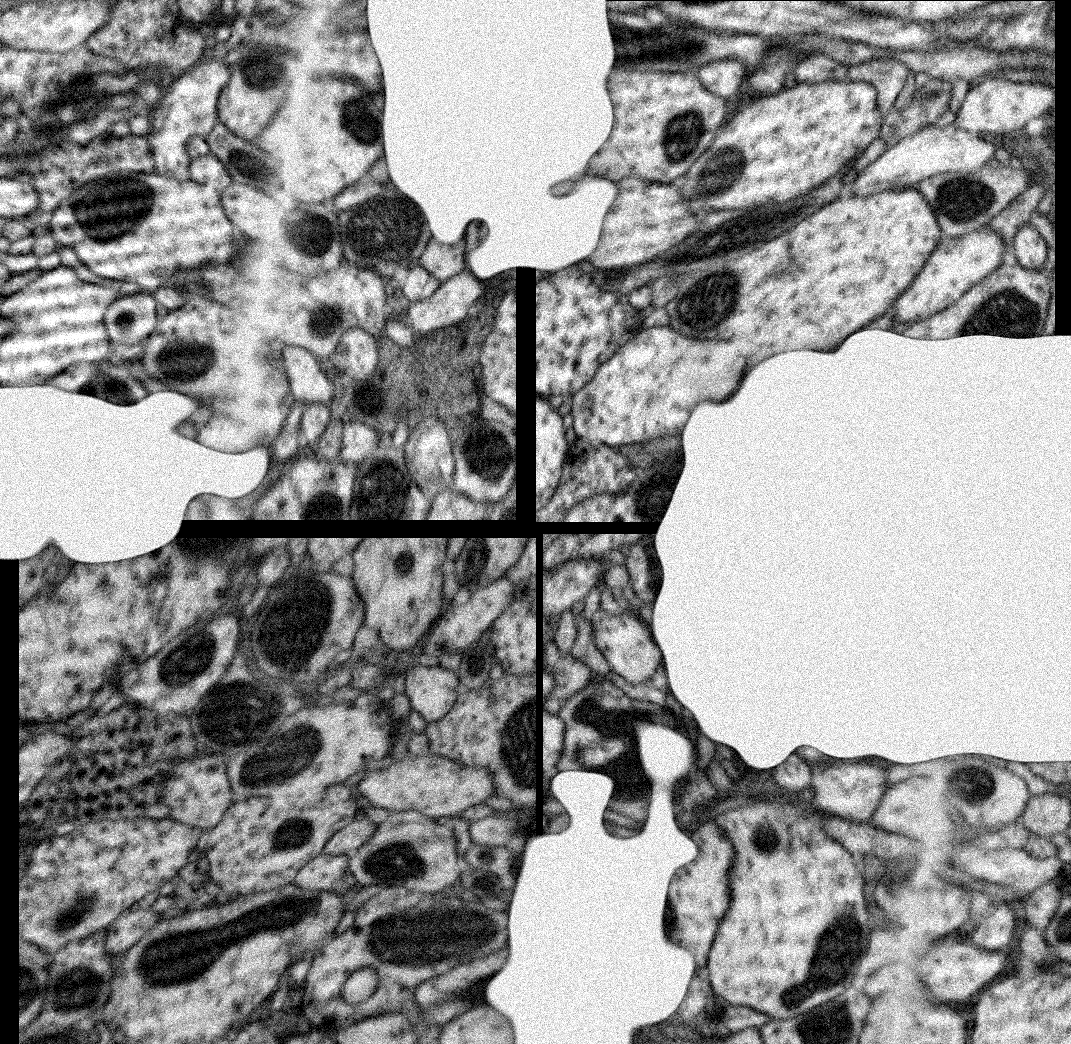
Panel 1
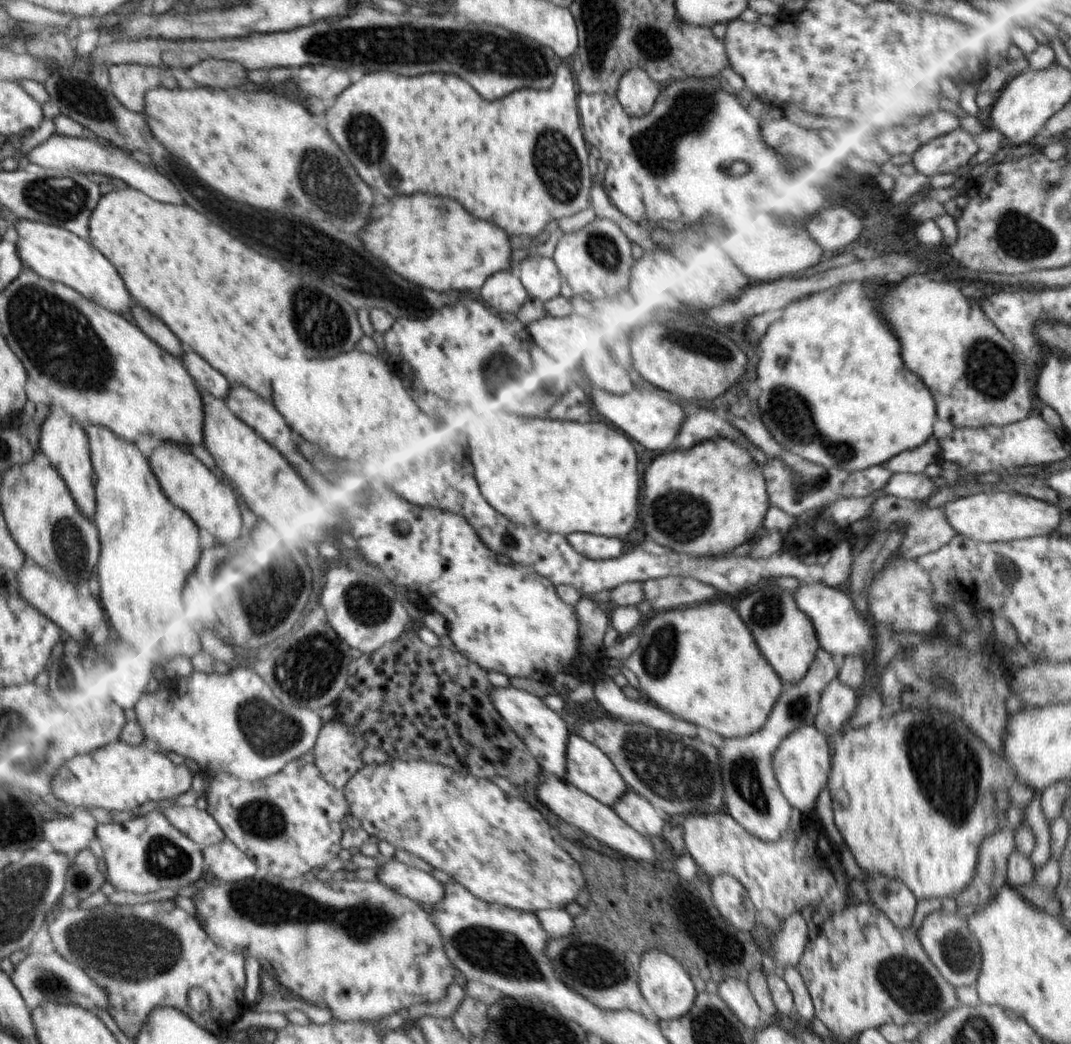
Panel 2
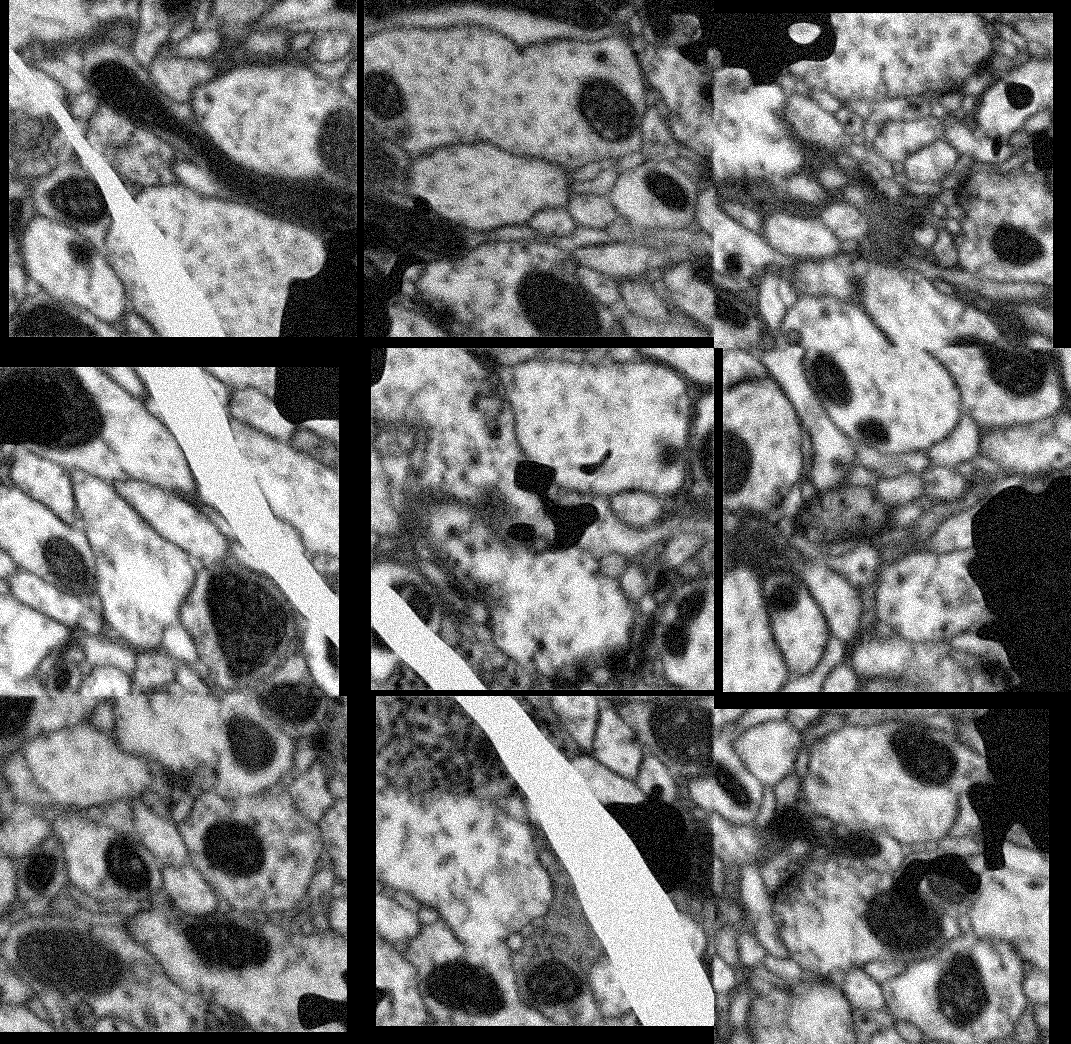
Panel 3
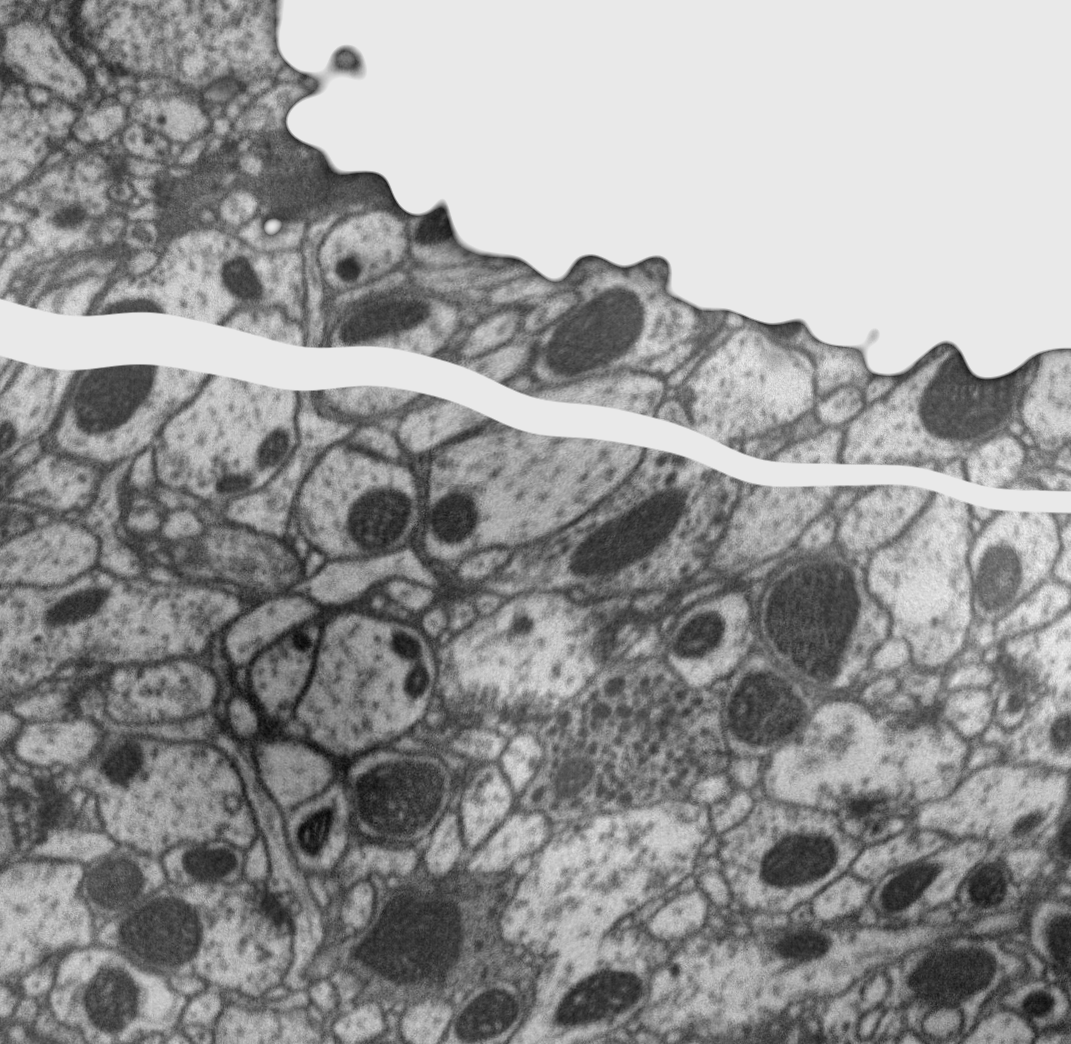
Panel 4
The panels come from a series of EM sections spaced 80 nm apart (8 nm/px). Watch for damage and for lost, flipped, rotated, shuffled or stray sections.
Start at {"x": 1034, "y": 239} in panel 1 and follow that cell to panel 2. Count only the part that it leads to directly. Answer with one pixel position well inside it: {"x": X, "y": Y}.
{"x": 4, "y": 266}

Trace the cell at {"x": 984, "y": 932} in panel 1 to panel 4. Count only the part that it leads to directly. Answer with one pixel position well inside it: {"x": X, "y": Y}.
{"x": 495, "y": 330}

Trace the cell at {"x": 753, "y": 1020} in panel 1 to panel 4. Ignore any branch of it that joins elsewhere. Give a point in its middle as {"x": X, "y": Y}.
{"x": 141, "y": 479}

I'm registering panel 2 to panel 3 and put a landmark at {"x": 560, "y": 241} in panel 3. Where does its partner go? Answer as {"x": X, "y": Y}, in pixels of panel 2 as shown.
{"x": 512, "y": 316}

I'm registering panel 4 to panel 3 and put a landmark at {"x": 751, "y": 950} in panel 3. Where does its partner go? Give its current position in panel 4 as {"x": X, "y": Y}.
{"x": 315, "y": 991}

